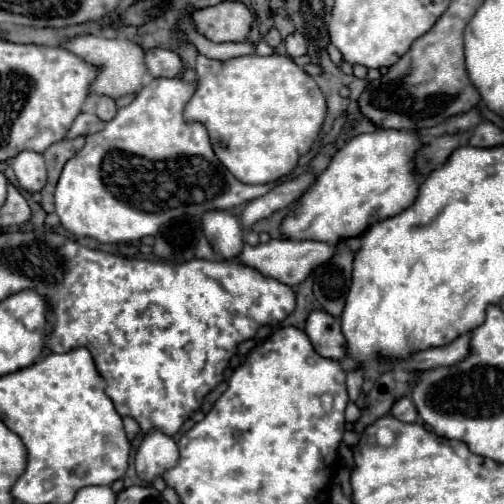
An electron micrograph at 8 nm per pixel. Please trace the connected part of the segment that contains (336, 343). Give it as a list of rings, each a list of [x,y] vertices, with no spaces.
[[[312,312],[306,320],[306,334],[320,356],[338,362],[348,356],[346,338],[340,330],[340,320],[330,316],[328,312]]]

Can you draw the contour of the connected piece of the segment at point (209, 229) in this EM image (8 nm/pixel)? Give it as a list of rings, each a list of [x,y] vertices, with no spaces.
[[[228,210],[206,212],[202,216],[202,228],[216,254],[224,256],[226,260],[236,258],[240,254],[244,244],[242,226],[238,218],[232,216]]]

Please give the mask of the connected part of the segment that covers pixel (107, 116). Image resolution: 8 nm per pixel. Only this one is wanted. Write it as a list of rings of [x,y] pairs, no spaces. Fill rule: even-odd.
[[[100,96],[98,102],[96,102],[96,110],[94,110],[94,112],[96,112],[96,116],[98,116],[100,120],[108,122],[108,120],[112,120],[114,114],[116,114],[116,104],[114,104],[114,100],[108,98],[108,96]]]

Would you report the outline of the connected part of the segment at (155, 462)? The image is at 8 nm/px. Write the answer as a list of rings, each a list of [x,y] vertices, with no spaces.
[[[152,430],[138,448],[134,464],[138,478],[152,484],[158,476],[178,464],[178,446],[174,438]]]

